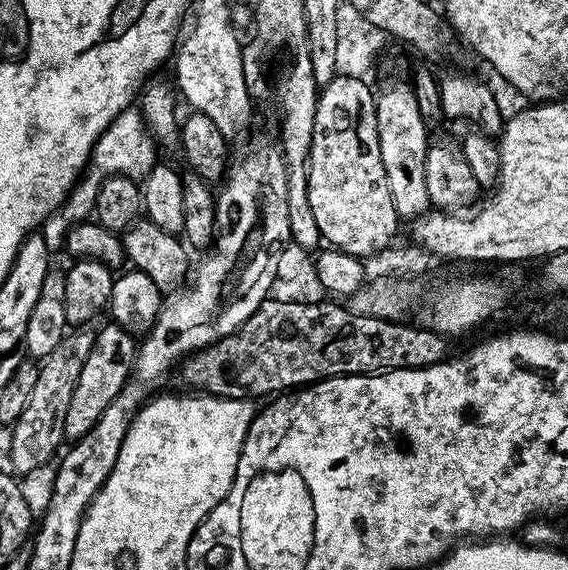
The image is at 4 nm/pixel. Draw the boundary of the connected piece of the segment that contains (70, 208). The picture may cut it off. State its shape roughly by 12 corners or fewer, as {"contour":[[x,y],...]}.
{"contour":[[130,108],[97,139],[84,174],[41,235],[60,251],[111,174],[144,179],[158,143]]}

